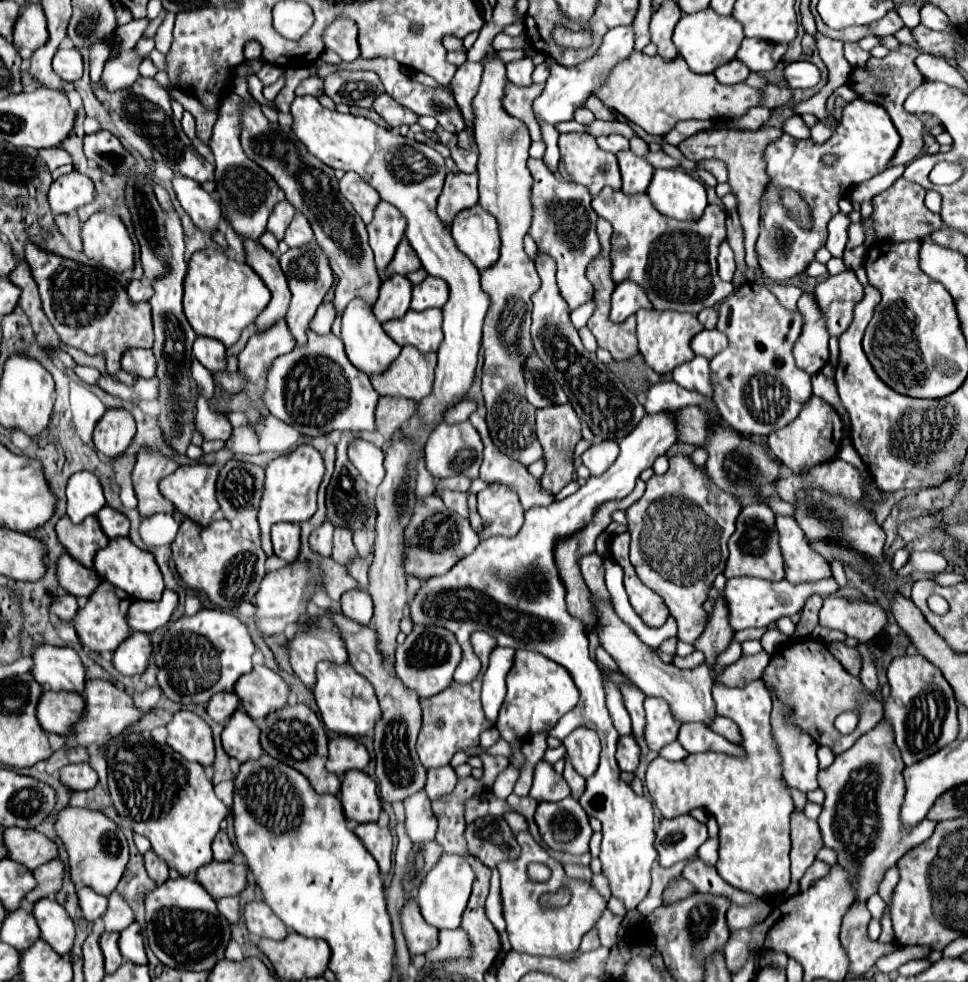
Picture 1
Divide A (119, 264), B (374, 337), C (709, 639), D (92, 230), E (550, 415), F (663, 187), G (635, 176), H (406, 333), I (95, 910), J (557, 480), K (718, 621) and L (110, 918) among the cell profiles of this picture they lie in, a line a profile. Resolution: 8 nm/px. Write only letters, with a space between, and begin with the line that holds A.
A D
B
C K
E J
F
G
H
I
L

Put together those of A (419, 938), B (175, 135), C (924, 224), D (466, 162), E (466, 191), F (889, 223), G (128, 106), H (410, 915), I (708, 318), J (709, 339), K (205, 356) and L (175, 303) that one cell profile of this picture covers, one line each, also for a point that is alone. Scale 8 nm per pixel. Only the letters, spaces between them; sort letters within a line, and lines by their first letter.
A H
B G
C F
D
E
I
J
K
L

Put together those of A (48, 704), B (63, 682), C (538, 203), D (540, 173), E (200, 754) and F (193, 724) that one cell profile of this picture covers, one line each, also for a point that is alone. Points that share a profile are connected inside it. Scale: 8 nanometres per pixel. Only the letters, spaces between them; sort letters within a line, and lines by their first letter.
A
B
C D
E F

